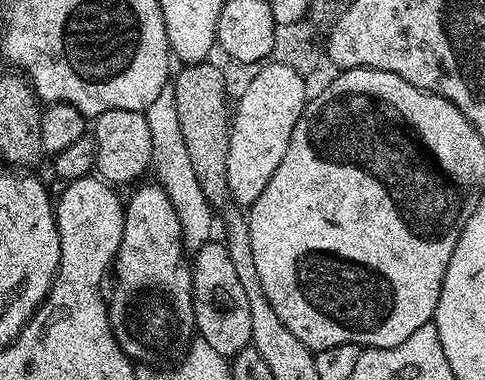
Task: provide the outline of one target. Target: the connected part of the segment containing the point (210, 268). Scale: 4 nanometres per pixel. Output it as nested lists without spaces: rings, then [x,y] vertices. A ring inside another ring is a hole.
[[[224,242],[205,243],[198,249],[197,256],[192,256],[191,266],[193,268],[193,308],[197,322],[196,334],[203,341],[207,341],[207,345],[211,345],[215,353],[226,357],[237,355],[243,348],[252,344],[253,338],[251,337],[251,309],[247,302],[247,293],[243,289],[243,284],[239,282],[238,275],[235,274],[231,253]]]

